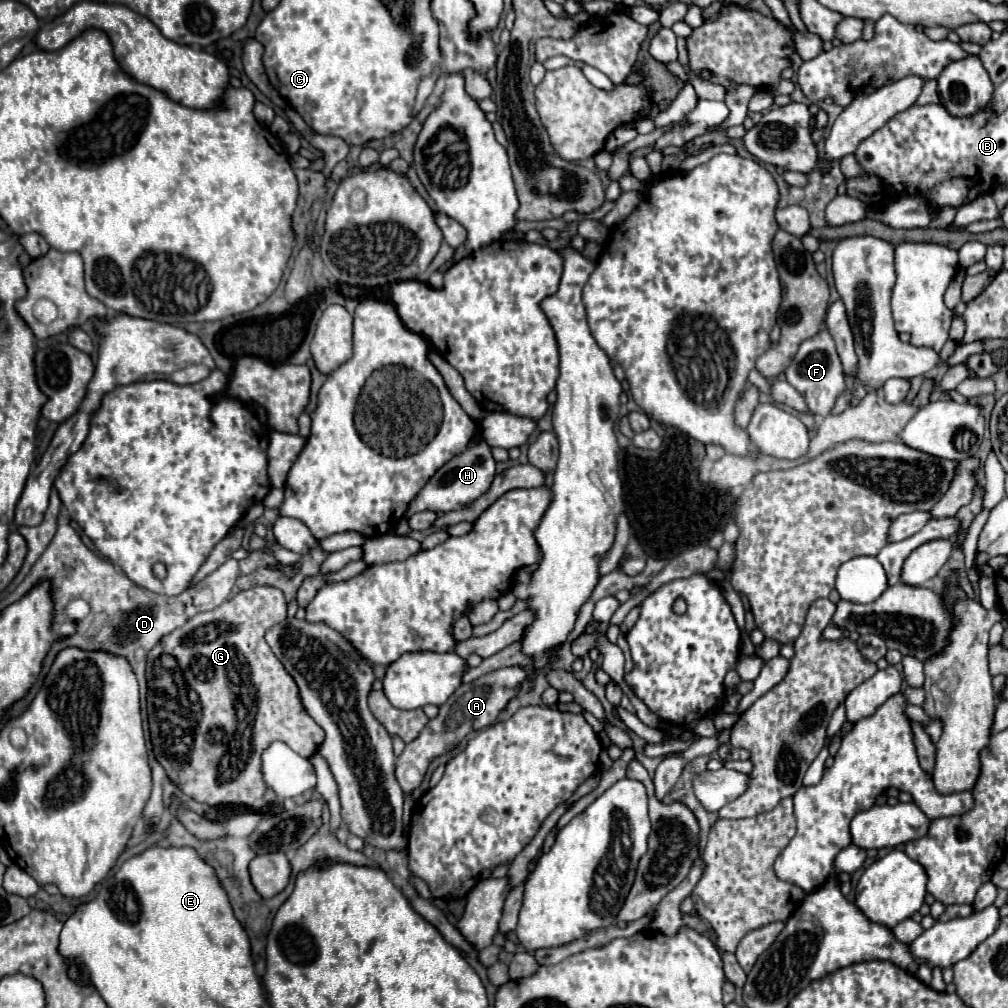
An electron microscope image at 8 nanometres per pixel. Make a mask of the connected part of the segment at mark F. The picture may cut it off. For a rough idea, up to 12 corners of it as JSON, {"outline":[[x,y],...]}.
{"outline":[[826,329],[800,345],[786,381],[826,417],[846,389]]}

